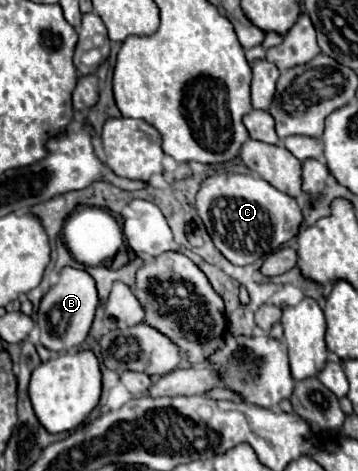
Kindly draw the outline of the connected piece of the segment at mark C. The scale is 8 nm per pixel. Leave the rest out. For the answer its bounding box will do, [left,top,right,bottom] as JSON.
[195,174,303,266]

